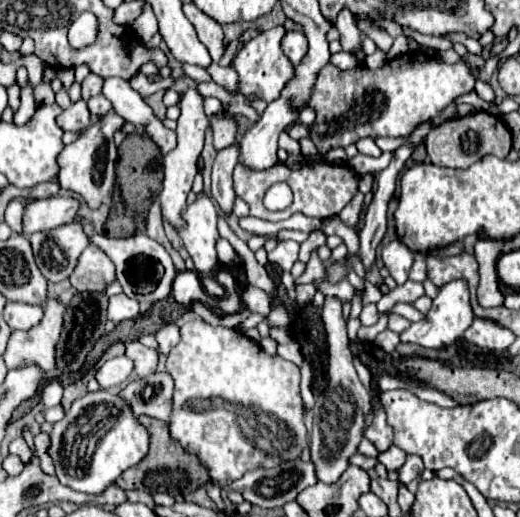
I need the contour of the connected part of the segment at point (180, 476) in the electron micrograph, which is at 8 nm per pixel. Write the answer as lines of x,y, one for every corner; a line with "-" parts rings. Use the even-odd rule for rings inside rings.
141,417
139,423
145,425
145,429
149,431
149,451
133,469
127,469
117,479
117,487
125,489
125,491
127,489
141,489
141,491
147,491
147,493
163,491
163,493
169,493
173,497
179,497
179,495
189,495
197,487
205,485
205,481
209,479
207,469
197,461
197,457
185,453
177,445
177,441
173,441
169,437
167,423
157,421
157,419
147,419
147,417

